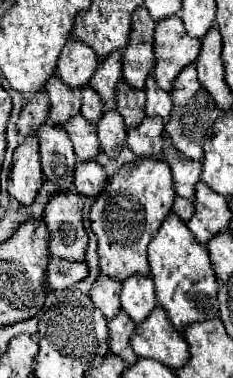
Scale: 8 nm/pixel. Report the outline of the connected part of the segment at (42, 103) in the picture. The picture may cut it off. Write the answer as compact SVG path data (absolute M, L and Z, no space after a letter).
M39 91L39 95L35 95L19 113L19 121L17 121L19 133L23 137L35 133L39 125L47 121L47 113L49 113L49 97L45 91Z

